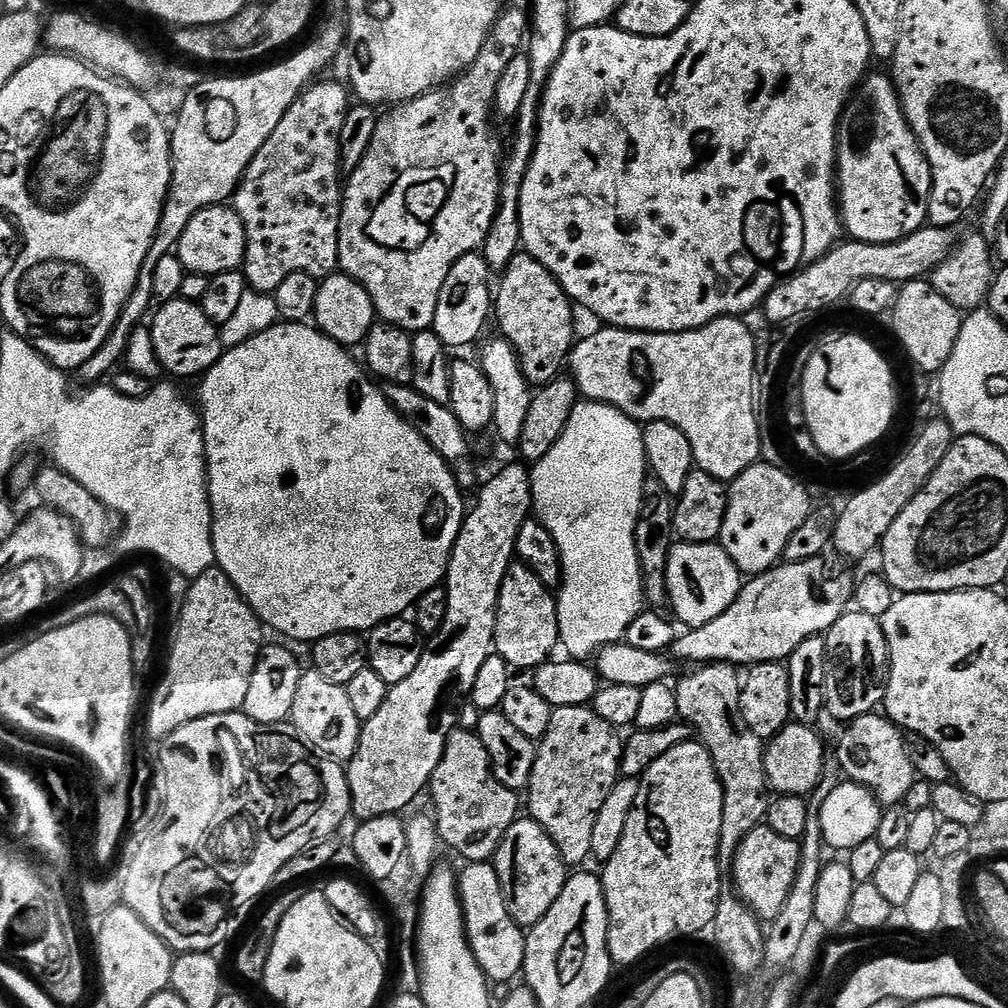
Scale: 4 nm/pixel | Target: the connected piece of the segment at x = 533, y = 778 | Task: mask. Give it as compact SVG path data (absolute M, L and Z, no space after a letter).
M566 706L553 711L550 726L538 742L534 770L530 774L526 789L526 812L531 819L538 821L542 830L546 830L546 834L550 834L554 846L558 846L562 854L564 863L569 866L583 865L580 863L592 856L594 822L598 818L598 810L602 810L602 802L606 802L610 790L614 790L616 781L621 779L620 759L624 753L624 745L621 737L616 736L619 736L617 729L598 718L591 706Z

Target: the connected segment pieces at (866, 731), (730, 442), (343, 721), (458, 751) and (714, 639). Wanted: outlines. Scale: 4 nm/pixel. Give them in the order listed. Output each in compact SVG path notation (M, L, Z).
M884 714L860 716L845 728L848 729L841 734L840 745L836 748L836 760L840 763L841 770L848 775L845 777L853 784L861 784L870 789L881 805L903 804L906 794L910 794L910 786L914 786L914 782L918 779L916 767L908 753L905 733Z
M723 316L721 320L710 322L701 328L695 328L689 332L631 332L625 328L614 328L611 326L601 327L601 332L588 336L585 340L577 339L574 347L566 361L567 367L572 367L570 379L576 383L577 393L584 400L593 400L596 404L613 404L619 412L625 412L631 420L647 422L657 420L658 422L670 422L670 426L678 426L686 439L690 441L690 450L695 467L701 472L710 474L721 482L731 482L740 477L747 468L760 460L760 431L758 430L758 418L756 417L758 405L756 405L756 341L750 329L744 325L743 319L734 316Z
M315 670L305 671L301 675L298 682L298 694L294 694L294 706L290 720L291 723L296 723L297 730L295 731L317 753L325 757L347 762L356 752L360 741L362 721L358 718L358 714L354 714L354 709L350 706L347 687L343 684L329 682Z
M453 730L448 735L442 762L438 762L432 775L430 793L432 792L432 804L436 807L436 812L434 811L436 834L443 847L445 844L446 847L453 848L461 856L461 861L482 864L495 857L506 830L510 830L512 823L521 815L522 800L517 793L502 786L502 782L498 782L498 778L492 773L492 763L486 754L486 746L482 746L480 737L475 731L460 731Z
M817 558L814 560L807 560L806 562L798 562L797 564L790 564L781 562L775 568L771 568L769 572L762 572L759 576L753 576L741 587L738 598L727 608L722 614L718 614L718 618L714 618L714 622L706 622L700 628L688 628L684 633L677 635L676 641L672 644L670 649L670 656L673 661L679 660L693 660L693 665L703 666L713 662L718 664L731 664L733 666L751 666L753 664L765 664L771 660L777 662L787 661L788 657L794 653L798 646L805 642L811 636L824 636L834 626L834 622L838 622L838 618L849 611L850 601L854 596L854 580L853 577L848 576L828 576L824 580L824 563L823 559Z

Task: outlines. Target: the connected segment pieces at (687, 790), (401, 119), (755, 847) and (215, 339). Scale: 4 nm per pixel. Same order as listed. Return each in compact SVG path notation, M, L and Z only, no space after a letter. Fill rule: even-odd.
M690 738L685 743L674 746L666 754L662 754L649 770L639 777L638 795L634 806L630 810L630 818L626 818L626 830L622 834L622 842L618 842L618 850L603 865L602 883L604 886L604 901L608 907L608 953L613 965L632 964L640 960L651 948L659 946L663 940L671 936L692 936L703 928L711 929L716 918L716 907L720 901L722 885L720 885L720 831L722 830L722 814L724 813L724 791L720 785L718 774L714 770L714 762L708 756L704 744L695 738Z
M505 7L497 16L478 58L470 65L467 72L461 72L447 87L433 88L432 91L422 94L413 100L407 100L404 104L398 104L387 109L388 112L379 117L374 130L374 138L362 158L362 162L347 177L346 187L342 192L340 206L340 233L338 234L338 265L339 271L356 280L370 294L372 304L376 308L377 317L385 324L393 324L410 334L427 332L433 327L432 323L438 320L438 294L442 294L442 282L446 282L446 274L450 274L450 266L458 262L467 252L480 252L486 242L486 234L490 234L490 222L494 222L494 214L500 205L500 154L501 141L496 140L492 133L494 125L494 105L496 103L496 91L498 82L505 72L506 66L510 66L510 58L521 55L526 44L526 37L530 31L530 16L527 11L520 8Z
M761 826L746 834L742 846L738 846L730 871L736 879L734 888L740 899L761 921L771 922L782 914L782 906L786 906L786 898L790 898L790 886L794 886L799 865L800 841L782 838L782 834L774 834L774 830Z
M174 299L161 303L155 309L150 320L150 329L153 338L157 360L163 371L169 376L196 376L203 377L211 373L212 367L220 361L225 351L224 343L220 341L220 329L206 318L195 300Z

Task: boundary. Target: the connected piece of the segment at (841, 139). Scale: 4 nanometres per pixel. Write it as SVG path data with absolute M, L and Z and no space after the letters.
M869 74L865 76L860 87L852 93L852 99L848 101L848 105L844 108L844 113L840 116L840 131L836 141L836 183L838 185L838 207L842 228L847 235L849 232L849 237L852 240L860 240L864 244L889 244L914 234L918 229L928 224L928 203L932 193L932 167L926 158L926 154L920 148L920 139L912 133L904 108L900 105L900 93L897 92L891 75L875 76L875 74Z

